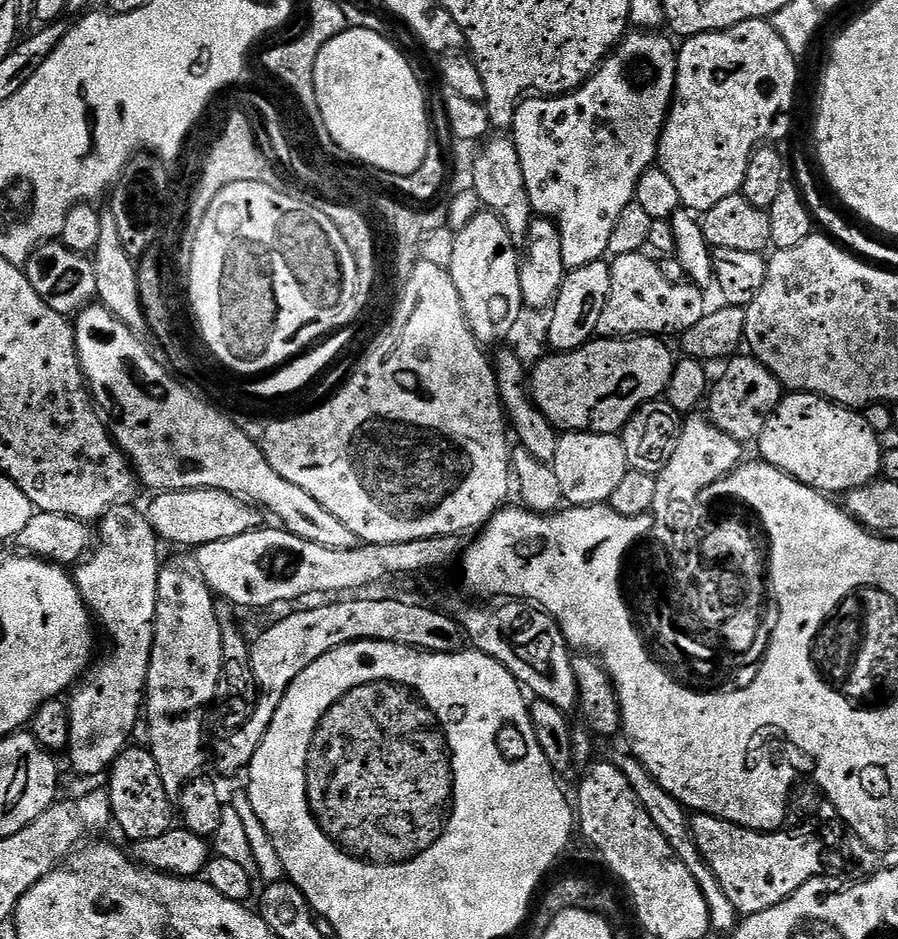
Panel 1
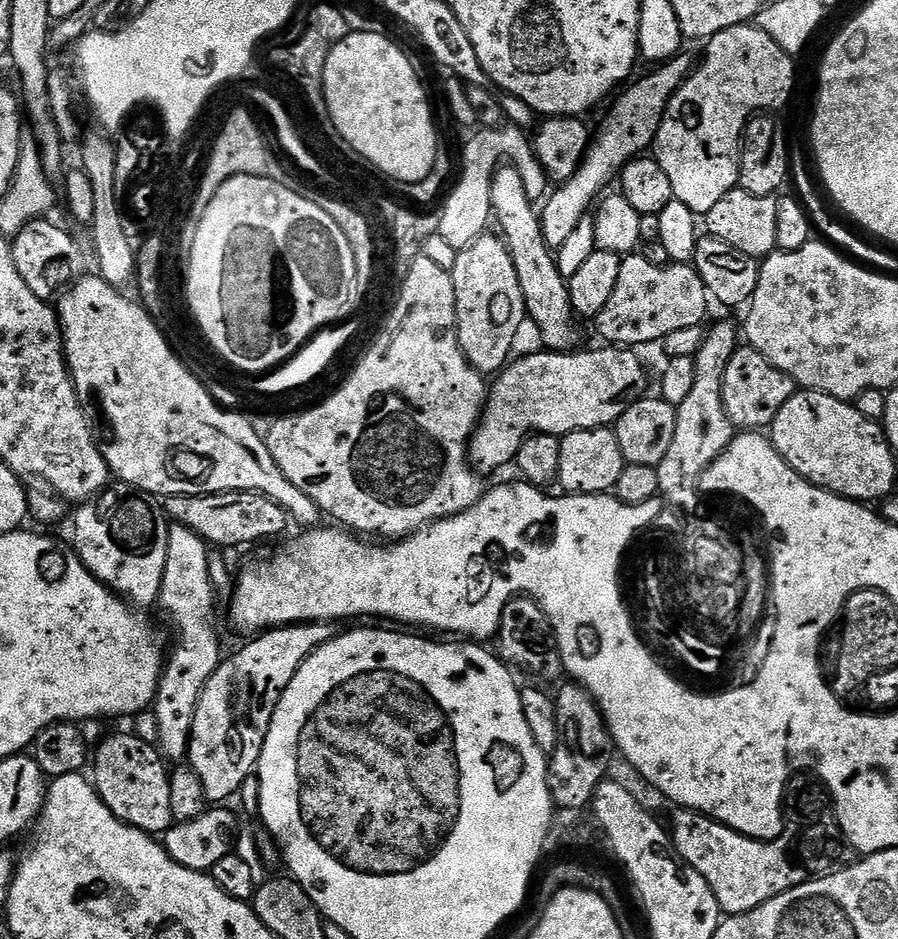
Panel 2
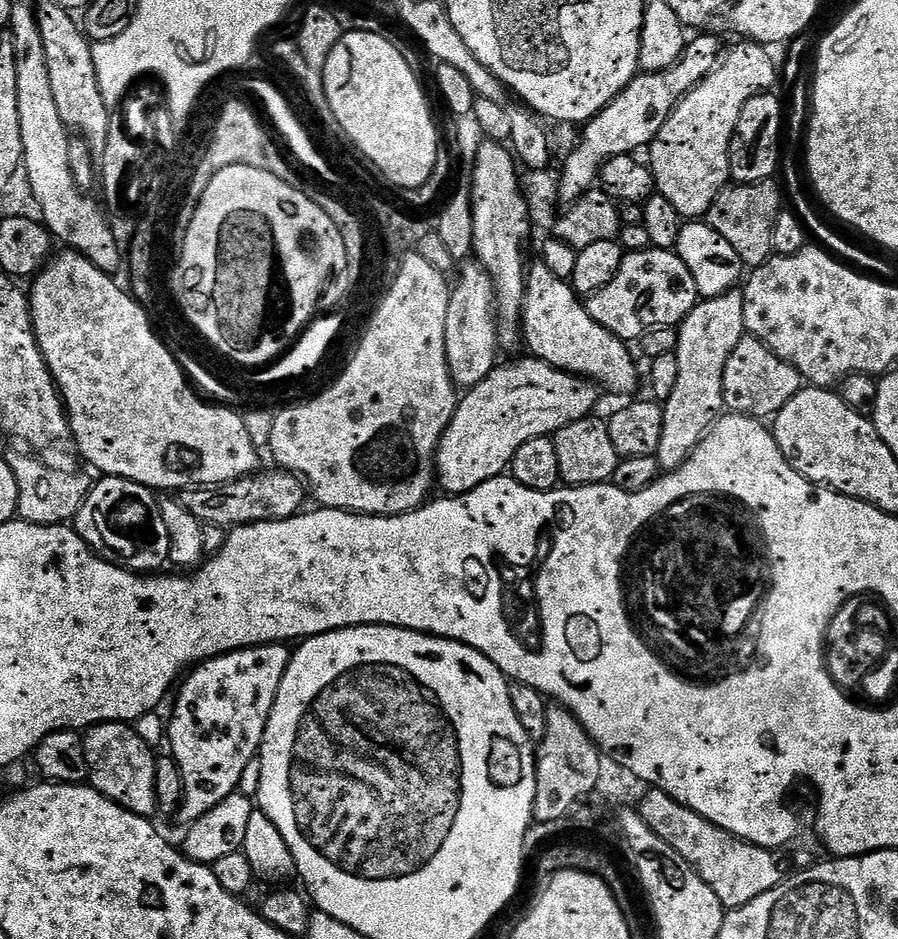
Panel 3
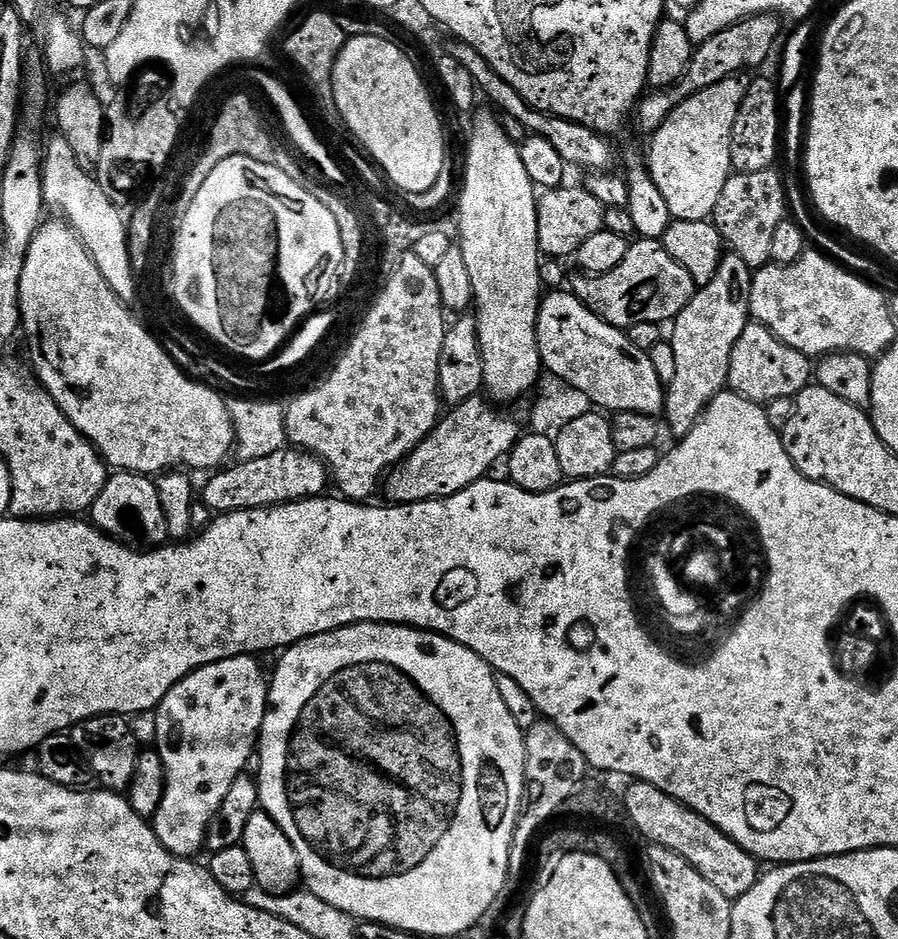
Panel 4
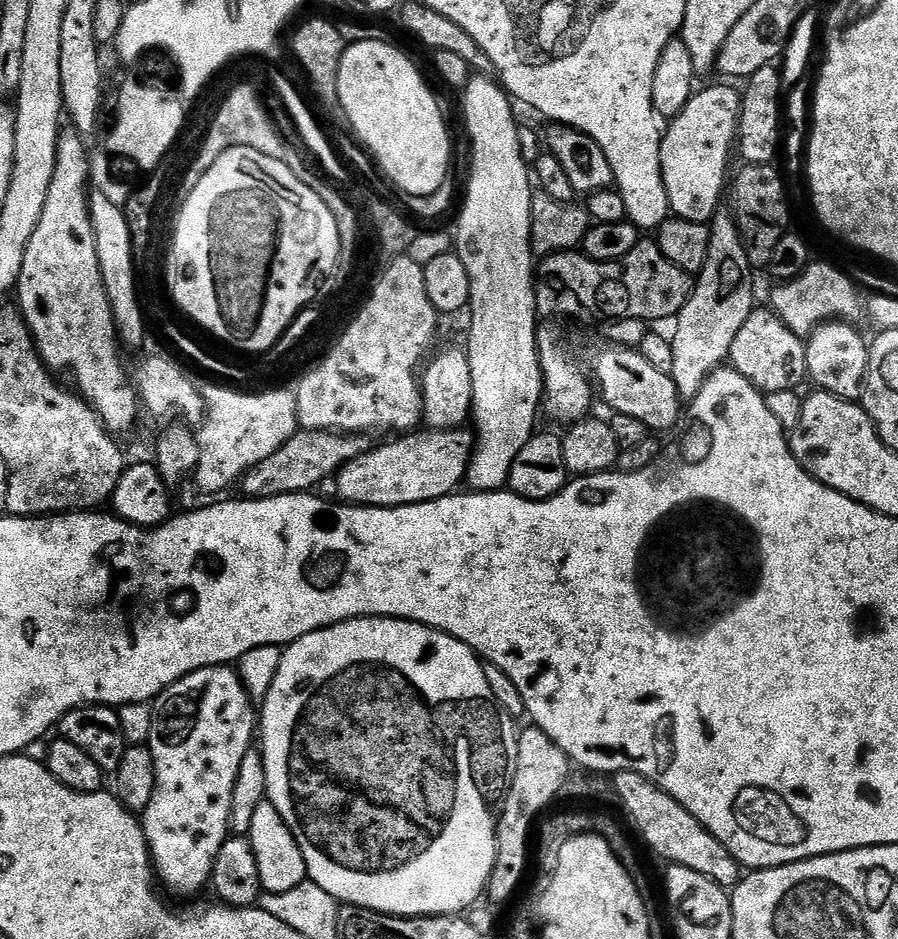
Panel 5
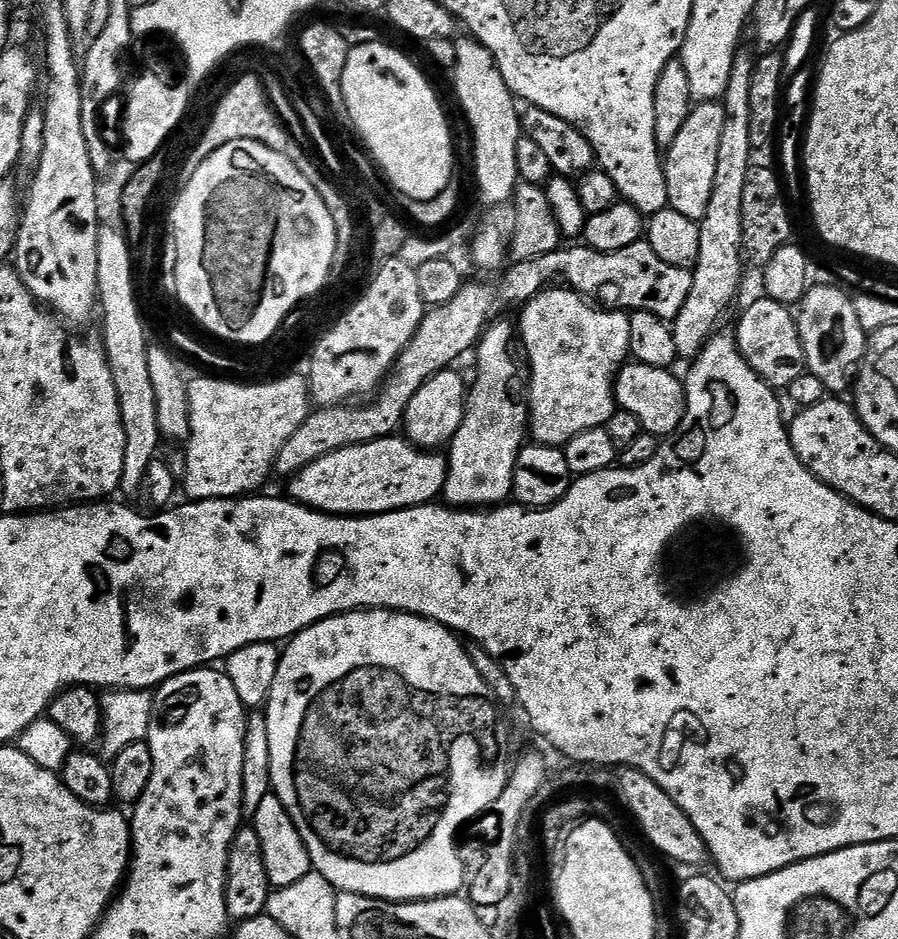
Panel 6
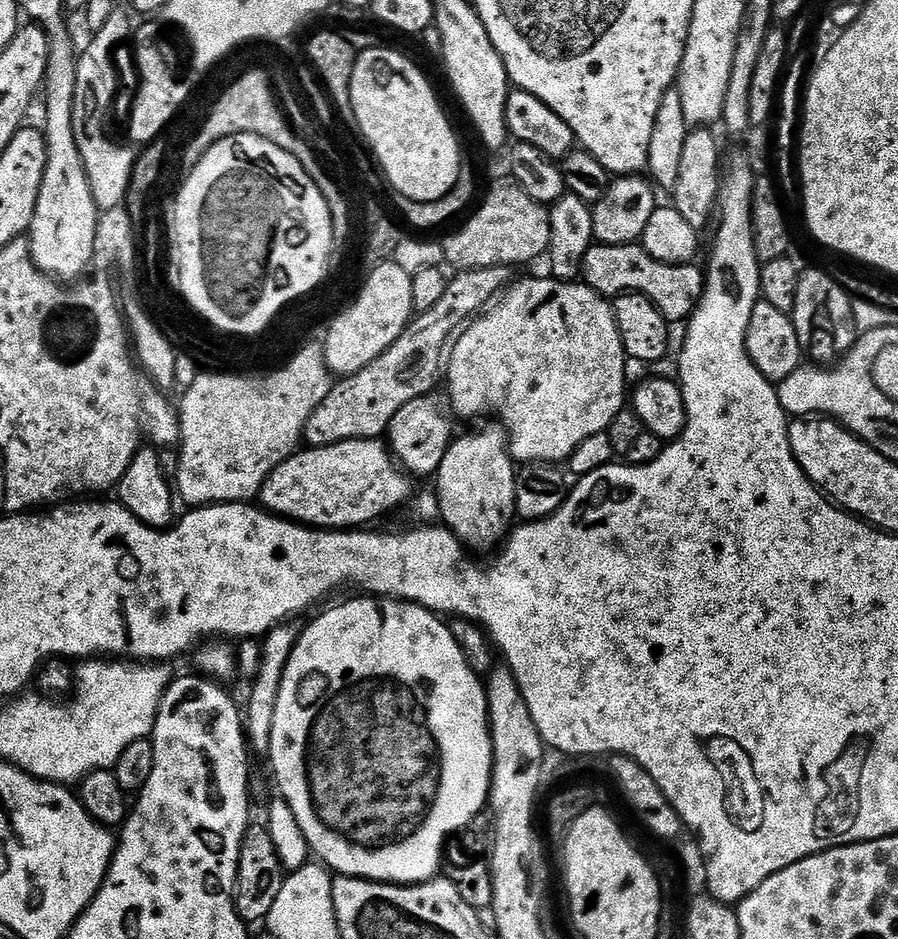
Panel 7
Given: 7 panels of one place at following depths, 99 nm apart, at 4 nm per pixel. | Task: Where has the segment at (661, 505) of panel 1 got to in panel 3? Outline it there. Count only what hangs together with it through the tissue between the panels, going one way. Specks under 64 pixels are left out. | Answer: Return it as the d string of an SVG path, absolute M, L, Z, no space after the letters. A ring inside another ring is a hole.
M740 290L727 292L718 298L701 300L678 326L675 350L678 358L678 383L670 398L662 401L662 442L658 442L655 454L661 469L681 468L725 411L722 374L726 374L726 358L734 354L734 346L738 346L745 334L744 293Z

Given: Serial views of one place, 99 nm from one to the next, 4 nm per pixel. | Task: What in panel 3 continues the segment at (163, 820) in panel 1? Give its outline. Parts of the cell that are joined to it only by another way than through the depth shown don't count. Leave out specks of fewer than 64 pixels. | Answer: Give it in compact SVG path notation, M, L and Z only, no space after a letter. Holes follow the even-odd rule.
M125 721L96 724L85 731L82 741L89 785L124 809L139 816L153 817L158 810L154 794L154 766L158 758L138 736L135 727Z

